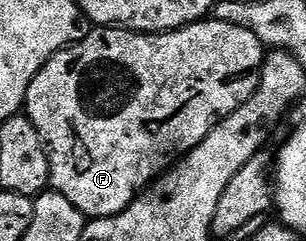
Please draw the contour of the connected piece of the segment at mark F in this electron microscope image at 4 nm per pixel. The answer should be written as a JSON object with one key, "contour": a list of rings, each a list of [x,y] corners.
{"contour":[[[206,17],[200,23],[192,23],[180,27],[178,31],[159,31],[156,33],[142,33],[126,31],[123,27],[94,26],[78,43],[64,47],[39,73],[35,73],[35,81],[27,89],[23,114],[35,125],[39,137],[45,142],[45,152],[49,154],[49,187],[63,193],[75,209],[79,209],[90,220],[106,219],[112,215],[123,213],[123,209],[135,202],[137,196],[146,190],[154,181],[161,178],[170,167],[178,161],[184,160],[195,145],[199,145],[211,133],[211,129],[219,126],[224,119],[231,117],[235,109],[239,109],[255,94],[257,86],[261,84],[261,66],[265,64],[267,49],[255,37],[255,33],[247,33],[247,29],[239,29],[239,25],[231,25],[227,21],[219,21]]]}

